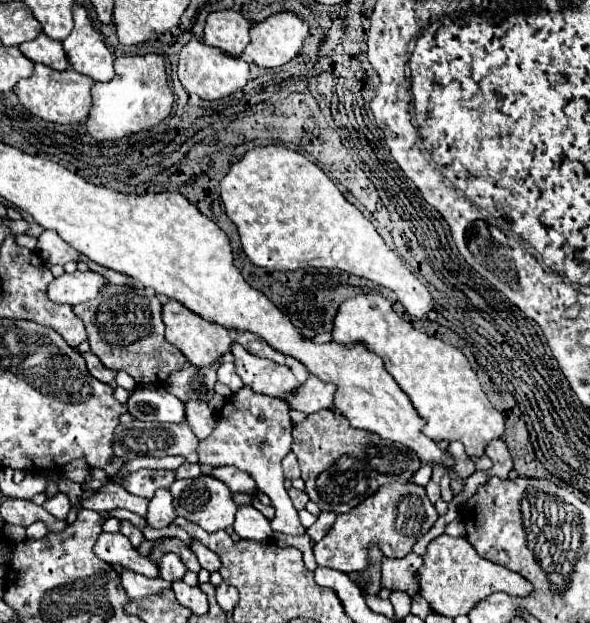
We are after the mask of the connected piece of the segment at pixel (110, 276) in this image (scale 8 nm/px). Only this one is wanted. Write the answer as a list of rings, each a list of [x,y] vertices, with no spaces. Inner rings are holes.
[[[79,254],[79,258],[77,258],[77,262],[85,262],[93,272],[99,272],[99,274],[101,274],[107,282],[111,282],[111,284],[129,284],[129,278],[127,278],[127,276],[123,276],[123,274],[119,274],[119,272],[115,272],[115,270],[107,270],[107,268],[103,268],[103,266],[99,266],[99,264],[83,258],[81,254]]]

